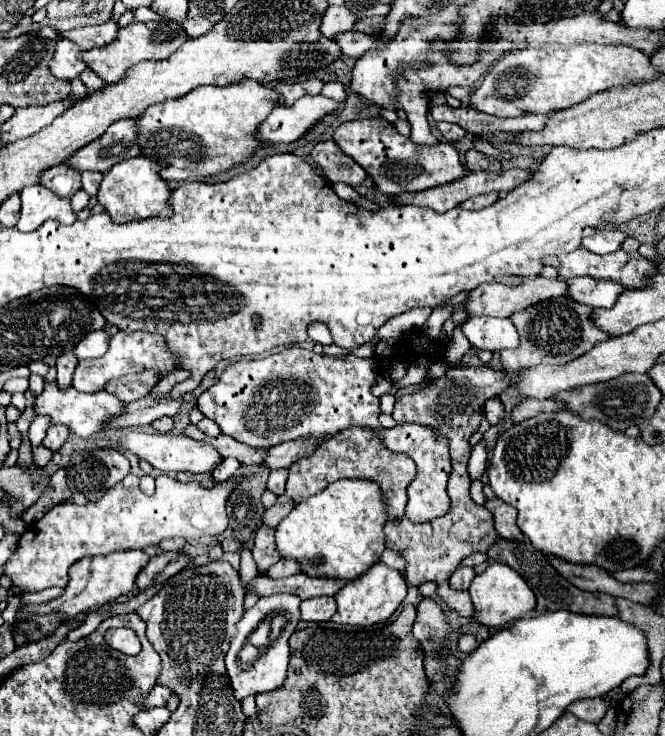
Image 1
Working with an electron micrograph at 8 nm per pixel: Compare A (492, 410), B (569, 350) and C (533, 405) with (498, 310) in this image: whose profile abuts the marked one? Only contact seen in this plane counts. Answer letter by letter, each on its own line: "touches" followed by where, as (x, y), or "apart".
A: apart
B: touches (537, 303)
C: apart

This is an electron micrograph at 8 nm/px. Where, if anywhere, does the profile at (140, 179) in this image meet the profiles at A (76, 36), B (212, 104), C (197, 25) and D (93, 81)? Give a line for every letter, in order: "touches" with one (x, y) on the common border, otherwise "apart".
A: apart
B: touches (158, 161)
C: apart
D: apart

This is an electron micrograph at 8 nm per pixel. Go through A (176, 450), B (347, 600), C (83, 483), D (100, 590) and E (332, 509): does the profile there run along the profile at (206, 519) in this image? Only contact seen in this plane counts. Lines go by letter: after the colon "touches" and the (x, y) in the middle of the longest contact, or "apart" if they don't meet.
A: touches (165, 473)
B: apart
C: touches (109, 487)
D: touches (97, 555)
E: apart

